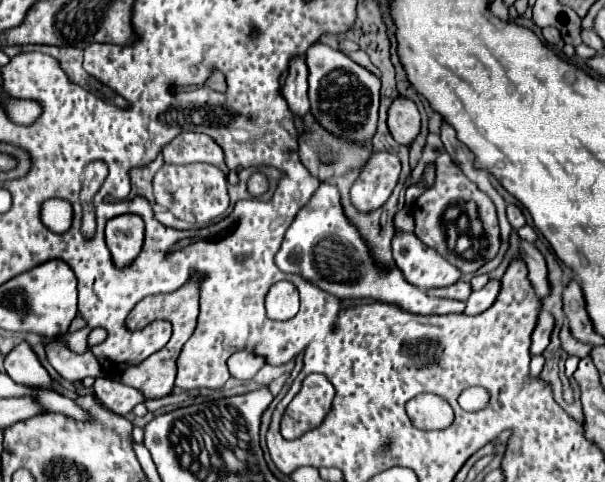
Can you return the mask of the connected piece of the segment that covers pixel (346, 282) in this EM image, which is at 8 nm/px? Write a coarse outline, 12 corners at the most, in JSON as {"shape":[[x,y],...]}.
{"shape":[[320,182],[276,266],[338,298],[414,314],[464,312],[382,268]]}

